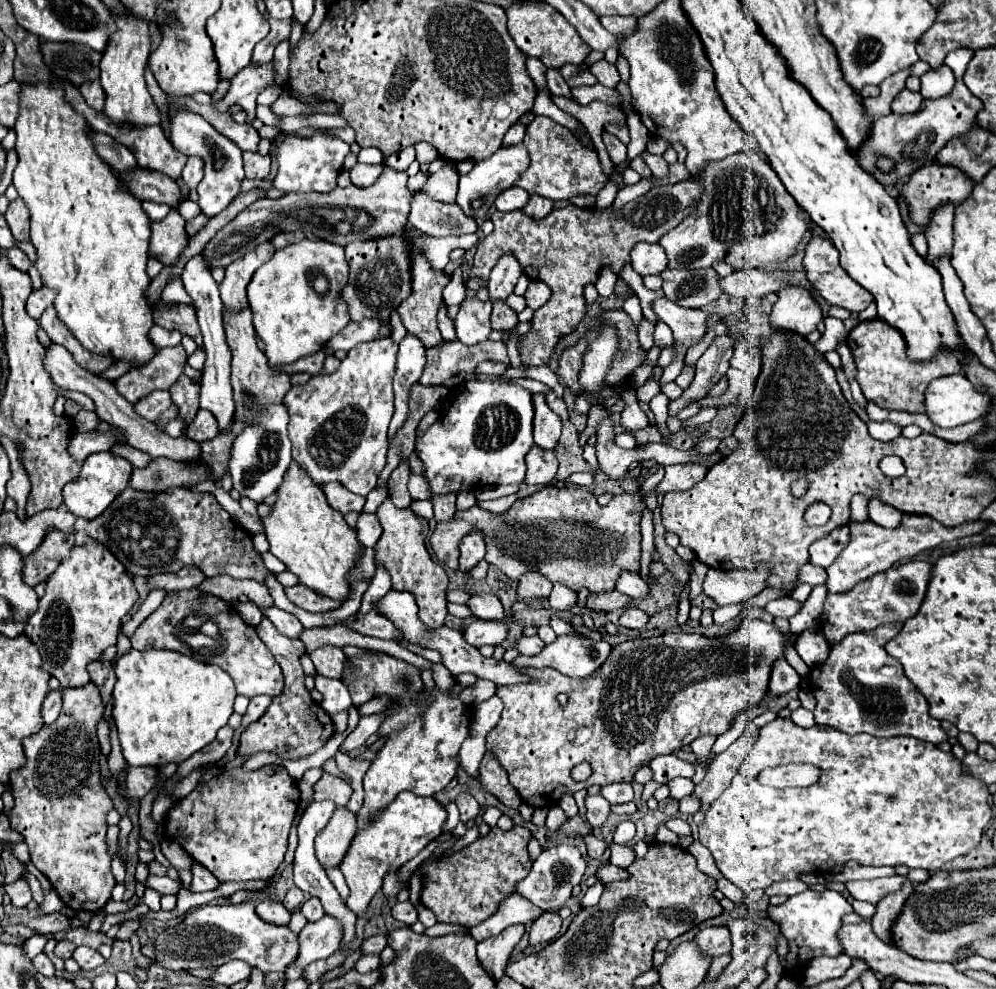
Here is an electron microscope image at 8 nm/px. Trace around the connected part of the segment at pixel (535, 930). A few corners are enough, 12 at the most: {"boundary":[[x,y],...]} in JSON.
{"boundary":[[544,912],[530,926],[530,946],[552,942],[562,918]]}

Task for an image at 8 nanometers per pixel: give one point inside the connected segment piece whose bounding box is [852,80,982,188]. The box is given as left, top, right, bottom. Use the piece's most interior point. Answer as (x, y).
(912, 140)

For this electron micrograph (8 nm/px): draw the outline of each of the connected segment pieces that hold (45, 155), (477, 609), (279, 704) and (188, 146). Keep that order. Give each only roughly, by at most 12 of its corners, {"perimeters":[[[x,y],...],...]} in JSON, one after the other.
{"perimeters":[[[50,82],[14,186],[42,282],[96,354],[150,362],[150,218]],[[470,594],[474,618],[494,620],[506,614],[494,594]],[[262,618],[256,632],[284,690],[242,732],[238,754],[296,760],[332,738],[304,686],[302,640]],[[172,114],[172,146],[206,162],[198,206],[218,216],[244,180],[242,150],[202,116]]]}

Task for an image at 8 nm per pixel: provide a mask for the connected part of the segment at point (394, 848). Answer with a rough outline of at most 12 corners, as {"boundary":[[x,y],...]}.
{"boundary":[[402,792],[354,834],[340,870],[362,916],[446,810]]}

